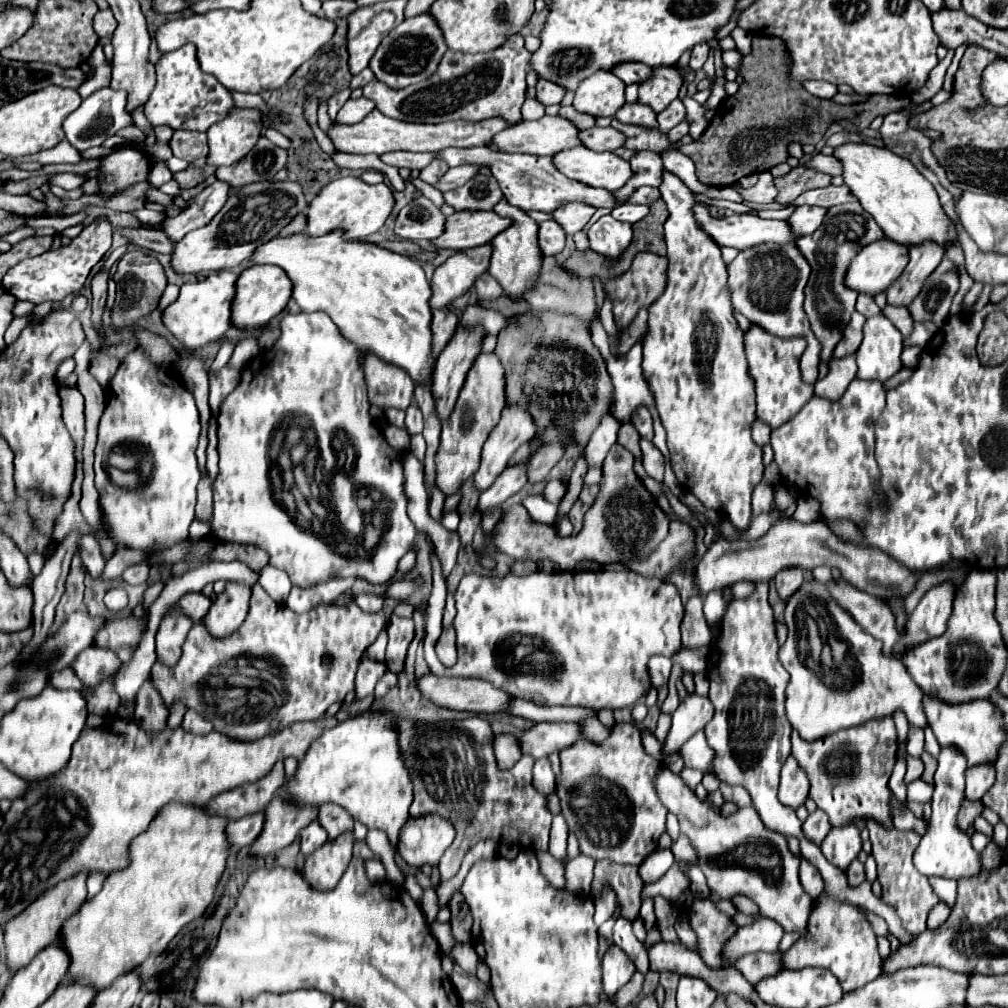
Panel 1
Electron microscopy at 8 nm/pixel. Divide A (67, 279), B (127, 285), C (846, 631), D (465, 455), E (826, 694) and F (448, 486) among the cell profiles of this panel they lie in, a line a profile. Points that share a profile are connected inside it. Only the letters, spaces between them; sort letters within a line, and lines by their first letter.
A
B
C E
D F

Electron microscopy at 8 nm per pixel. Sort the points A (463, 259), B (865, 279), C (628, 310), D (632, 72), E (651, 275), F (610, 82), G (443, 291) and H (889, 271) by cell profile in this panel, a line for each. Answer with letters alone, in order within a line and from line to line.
A G
B H
C E
D
F

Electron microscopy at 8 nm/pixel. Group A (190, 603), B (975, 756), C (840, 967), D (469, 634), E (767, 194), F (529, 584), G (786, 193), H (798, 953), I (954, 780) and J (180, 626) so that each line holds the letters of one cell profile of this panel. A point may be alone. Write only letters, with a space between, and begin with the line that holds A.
A
B
C H
D F
E
G
I
J

